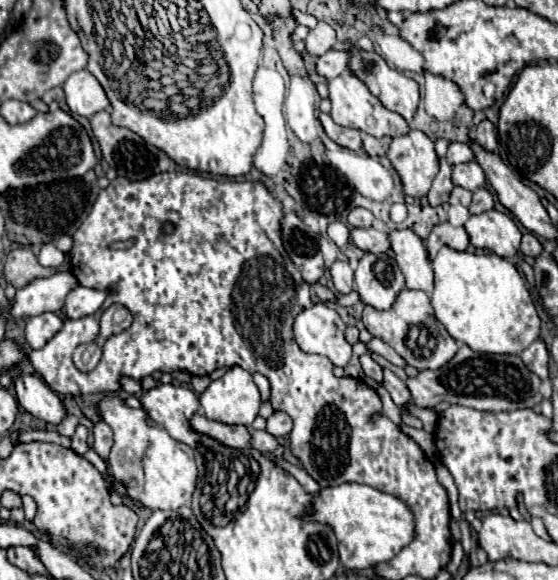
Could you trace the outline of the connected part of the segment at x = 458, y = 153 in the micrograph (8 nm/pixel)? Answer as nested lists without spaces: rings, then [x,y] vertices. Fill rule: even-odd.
[[[451,142],[449,144],[449,150],[447,150],[447,162],[451,166],[455,164],[465,164],[465,162],[471,162],[475,158],[473,150],[467,146],[467,144],[461,144],[461,142]]]

